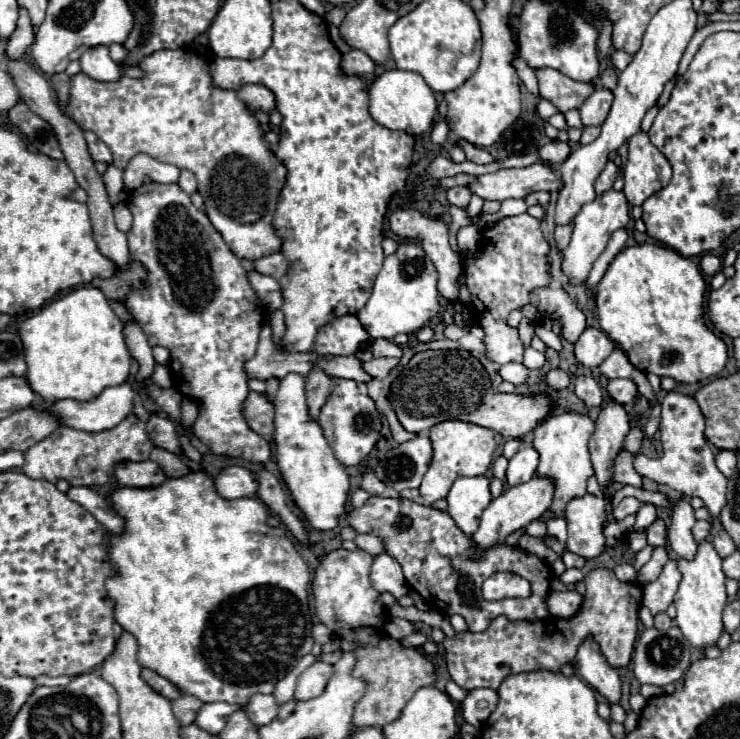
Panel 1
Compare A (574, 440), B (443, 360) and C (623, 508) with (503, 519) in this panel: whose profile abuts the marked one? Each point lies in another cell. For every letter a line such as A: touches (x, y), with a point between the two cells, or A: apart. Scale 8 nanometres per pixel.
A: touches (553, 487)
B: apart
C: apart

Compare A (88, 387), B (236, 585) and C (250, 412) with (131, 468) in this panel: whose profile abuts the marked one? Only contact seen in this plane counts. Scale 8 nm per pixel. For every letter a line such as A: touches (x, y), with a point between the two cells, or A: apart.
A: apart
B: touches (143, 487)
C: apart

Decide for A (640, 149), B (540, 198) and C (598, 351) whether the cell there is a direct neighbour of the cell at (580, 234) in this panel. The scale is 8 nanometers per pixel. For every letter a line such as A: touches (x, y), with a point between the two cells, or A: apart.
A: touches (626, 198)
B: apart
C: apart

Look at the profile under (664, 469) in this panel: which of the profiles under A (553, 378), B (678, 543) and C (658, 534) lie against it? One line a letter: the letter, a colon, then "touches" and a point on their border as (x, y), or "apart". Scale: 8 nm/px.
A: apart
B: touches (684, 496)
C: apart

